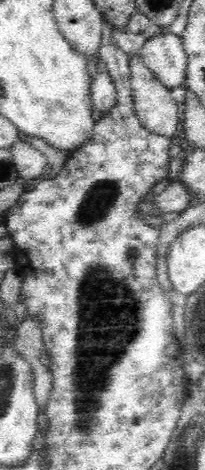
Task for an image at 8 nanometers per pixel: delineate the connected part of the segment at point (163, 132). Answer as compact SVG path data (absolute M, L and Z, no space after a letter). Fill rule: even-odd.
M128 55L128 65L133 105L141 125L155 135L176 139L176 130L182 120L177 102L170 95L170 89L156 81L141 55Z

